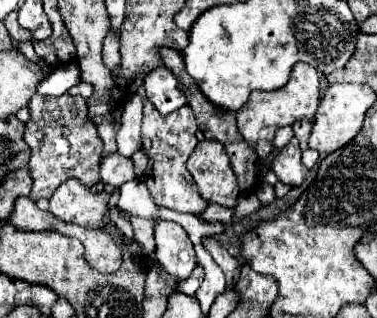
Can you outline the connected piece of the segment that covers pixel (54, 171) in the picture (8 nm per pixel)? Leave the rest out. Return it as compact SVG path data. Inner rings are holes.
M34 94L30 104L30 120L26 122L26 134L24 134L24 140L26 144L30 146L32 154L30 154L30 162L28 162L28 170L30 170L30 176L34 180L34 186L32 186L32 192L30 192L30 198L32 200L38 200L38 198L50 198L56 188L66 182L68 178L78 178L84 186L92 188L98 180L100 180L100 154L102 154L102 140L98 138L98 132L96 132L96 126L88 122L88 116L86 116L86 100L82 96L70 96L70 94L62 94L58 98L54 96L40 96L40 94Z

